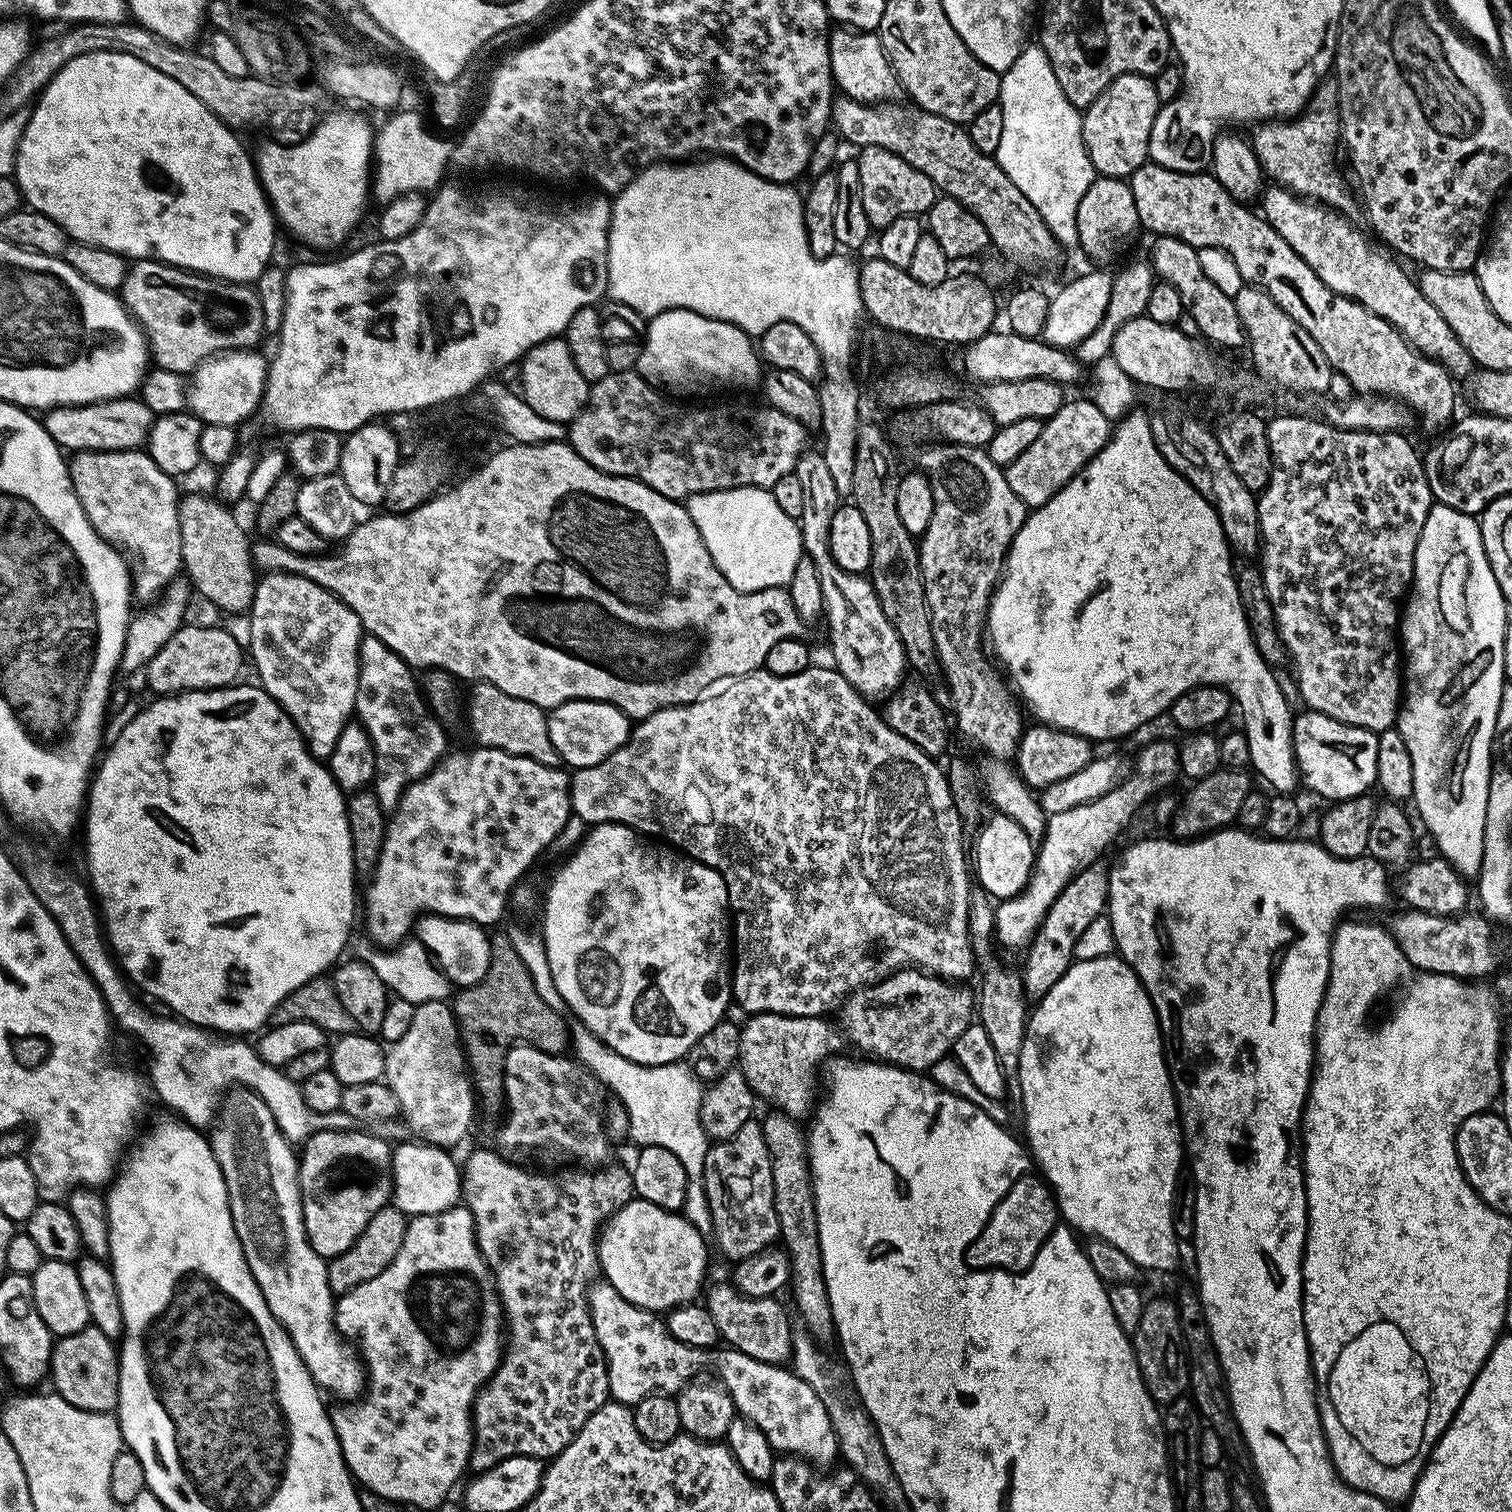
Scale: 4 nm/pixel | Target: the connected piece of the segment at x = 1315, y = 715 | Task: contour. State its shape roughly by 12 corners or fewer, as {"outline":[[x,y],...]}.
{"outline":[[1304,710],[1299,779],[1328,802],[1377,783],[1378,735]]}

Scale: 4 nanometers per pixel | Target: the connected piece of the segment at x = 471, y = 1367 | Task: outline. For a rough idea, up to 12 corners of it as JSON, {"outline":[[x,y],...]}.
{"outline":[[468,1208],[335,1301],[361,1489],[438,1507],[502,1355]]}

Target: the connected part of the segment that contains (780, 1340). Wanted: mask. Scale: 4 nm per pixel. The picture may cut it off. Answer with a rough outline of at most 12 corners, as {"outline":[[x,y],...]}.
{"outline":[[709,1287],[720,1339],[758,1362],[787,1365],[794,1331],[779,1299]]}

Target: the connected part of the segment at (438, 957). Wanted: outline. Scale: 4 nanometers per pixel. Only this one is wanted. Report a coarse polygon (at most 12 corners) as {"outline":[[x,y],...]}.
{"outline":[[425,914],[415,939],[449,985],[490,970],[492,942],[473,920]]}

